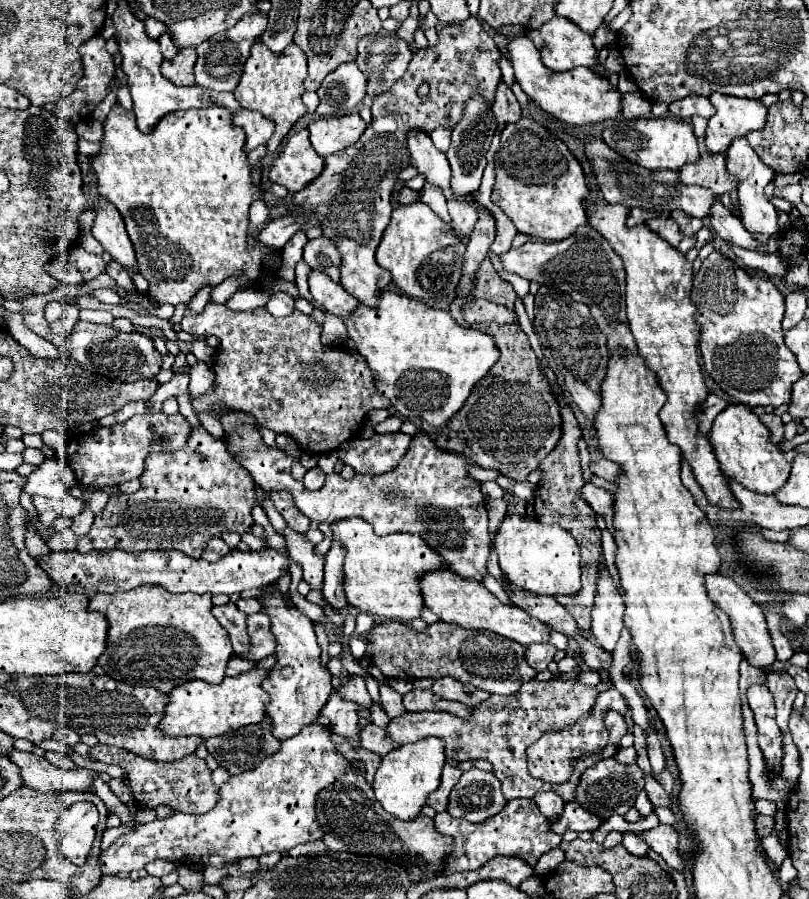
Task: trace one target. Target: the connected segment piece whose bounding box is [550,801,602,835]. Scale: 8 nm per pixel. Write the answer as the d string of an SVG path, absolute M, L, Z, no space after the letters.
M570 801L570 803L564 803L564 811L560 813L560 819L550 821L550 831L558 833L558 835L562 835L568 829L578 831L578 833L580 831L594 831L594 829L598 829L600 823L602 823L602 819L588 813L578 803Z

